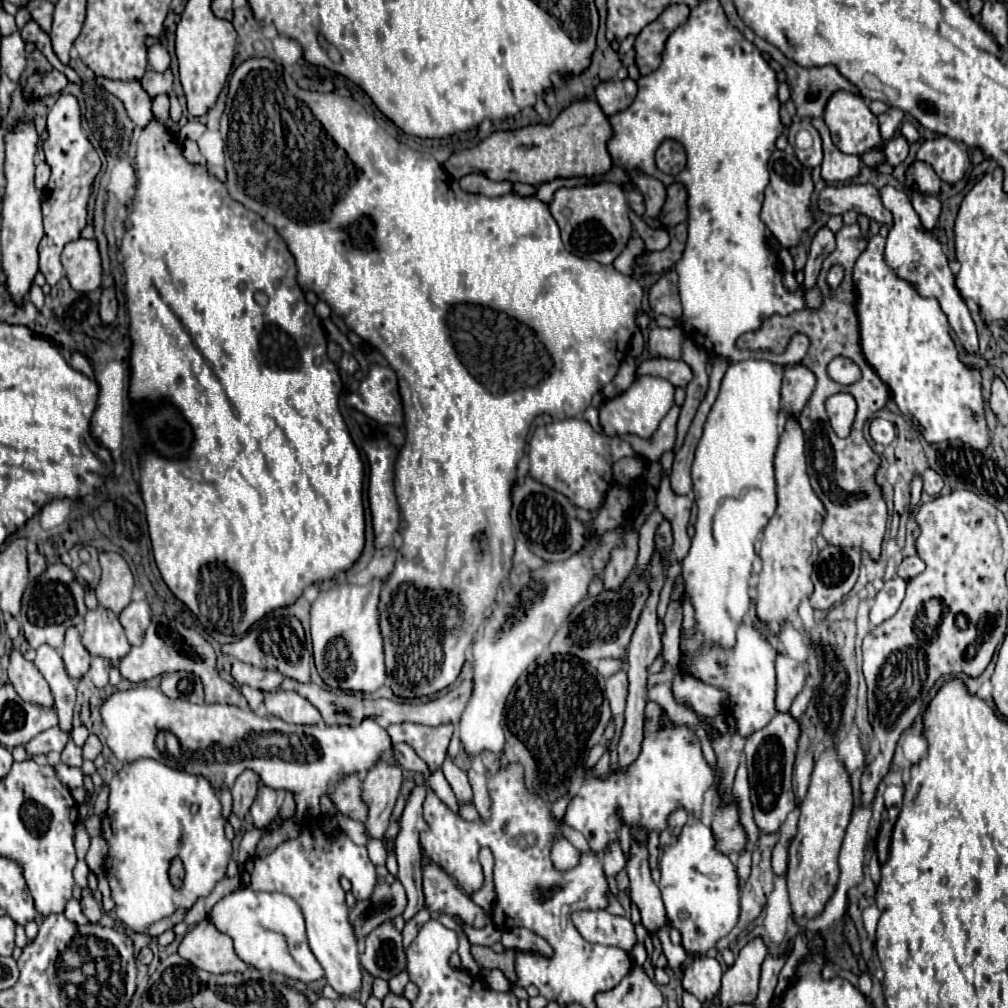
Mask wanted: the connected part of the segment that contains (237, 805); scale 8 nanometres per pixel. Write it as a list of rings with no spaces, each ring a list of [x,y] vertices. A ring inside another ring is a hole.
[[[244,770],[236,778],[236,784],[232,788],[232,796],[234,796],[232,812],[240,820],[244,820],[244,816],[248,814],[248,810],[250,810],[254,798],[256,798],[256,792],[258,792],[258,776],[252,770]]]

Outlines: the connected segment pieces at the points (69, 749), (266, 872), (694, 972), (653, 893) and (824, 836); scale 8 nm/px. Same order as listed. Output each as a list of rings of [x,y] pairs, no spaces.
[[[70,738],[70,742],[66,744],[66,748],[62,750],[62,762],[68,764],[68,766],[76,766],[76,768],[80,768],[83,764],[82,748],[78,748],[78,746],[72,742],[72,738]]]
[[[308,822],[306,828],[302,828],[300,838],[286,840],[272,854],[268,854],[264,858],[248,860],[244,864],[242,884],[246,888],[260,890],[260,892],[282,892],[282,894],[288,894],[290,898],[296,900],[296,904],[300,906],[300,910],[306,918],[306,934],[308,934],[310,950],[314,952],[316,960],[322,964],[328,984],[336,990],[336,994],[340,998],[344,998],[344,996],[354,996],[356,992],[360,992],[360,988],[362,988],[362,966],[360,966],[360,960],[358,960],[356,938],[354,938],[354,934],[350,930],[350,922],[348,922],[348,908],[346,908],[346,900],[344,900],[344,890],[338,882],[340,876],[346,876],[350,880],[352,892],[358,900],[366,900],[372,894],[372,890],[376,886],[376,868],[368,858],[366,846],[356,846],[346,834],[338,834],[336,840],[328,838],[328,836],[324,836],[324,832],[318,828],[316,822]]]
[[[700,956],[694,958],[684,968],[682,988],[694,994],[700,1002],[712,1002],[712,998],[720,990],[720,978],[722,978],[722,968],[718,960],[710,956]]]
[[[632,842],[632,858],[626,864],[626,872],[630,876],[630,898],[640,910],[641,923],[652,934],[656,928],[666,926],[668,918],[662,908],[660,890],[650,878],[648,868],[648,850]]]
[[[828,748],[816,758],[812,780],[804,802],[800,804],[798,834],[788,848],[788,896],[794,916],[818,918],[836,890],[838,882],[838,852],[844,840],[846,826],[854,808],[852,786],[848,772],[840,766],[836,750]]]

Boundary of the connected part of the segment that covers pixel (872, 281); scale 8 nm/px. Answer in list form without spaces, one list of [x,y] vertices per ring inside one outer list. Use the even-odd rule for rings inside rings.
[[[874,236],[868,248],[858,258],[854,266],[854,280],[858,290],[858,320],[860,320],[860,344],[864,358],[878,372],[882,382],[890,388],[892,400],[898,404],[904,416],[912,416],[920,422],[924,430],[924,440],[930,444],[944,440],[962,440],[964,444],[984,450],[990,444],[990,436],[985,420],[982,397],[982,377],[980,371],[958,358],[956,344],[950,336],[950,326],[946,314],[940,310],[934,298],[922,298],[916,294],[914,286],[900,280],[884,262],[884,238]]]

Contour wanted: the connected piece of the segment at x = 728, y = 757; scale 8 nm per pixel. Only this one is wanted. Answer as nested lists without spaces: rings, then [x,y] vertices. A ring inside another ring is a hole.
[[[696,714],[698,716],[698,722],[700,726],[710,734],[712,738],[712,748],[716,752],[716,758],[718,758],[718,766],[722,770],[722,788],[724,788],[724,800],[728,800],[728,792],[732,788],[732,782],[734,782],[734,774],[736,774],[736,768],[738,768],[738,762],[740,762],[740,756],[742,756],[742,750],[744,750],[744,738],[740,734],[718,734],[718,736],[712,736],[712,726],[706,722],[704,716]]]

